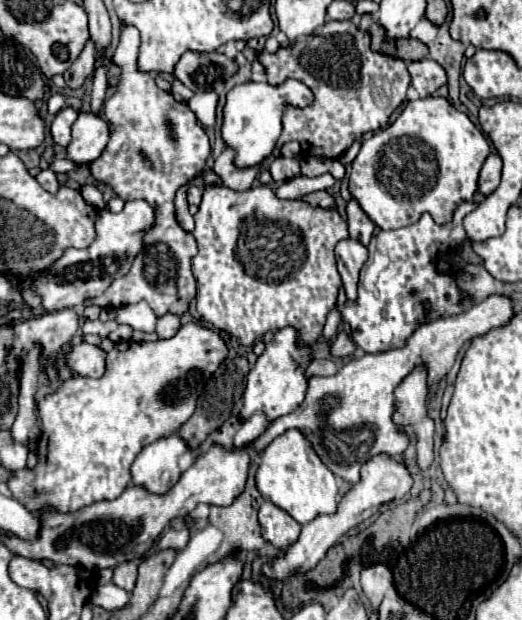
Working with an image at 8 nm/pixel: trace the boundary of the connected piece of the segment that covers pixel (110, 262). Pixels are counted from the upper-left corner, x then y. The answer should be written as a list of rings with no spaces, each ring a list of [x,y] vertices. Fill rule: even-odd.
[[[126,201],[120,213],[100,211],[96,221],[96,241],[86,249],[68,249],[52,269],[40,273],[34,281],[34,289],[42,295],[42,307],[46,311],[60,311],[84,303],[84,299],[96,299],[102,295],[114,279],[124,277],[130,271],[138,251],[142,251],[142,239],[154,227],[154,209],[146,201]]]

